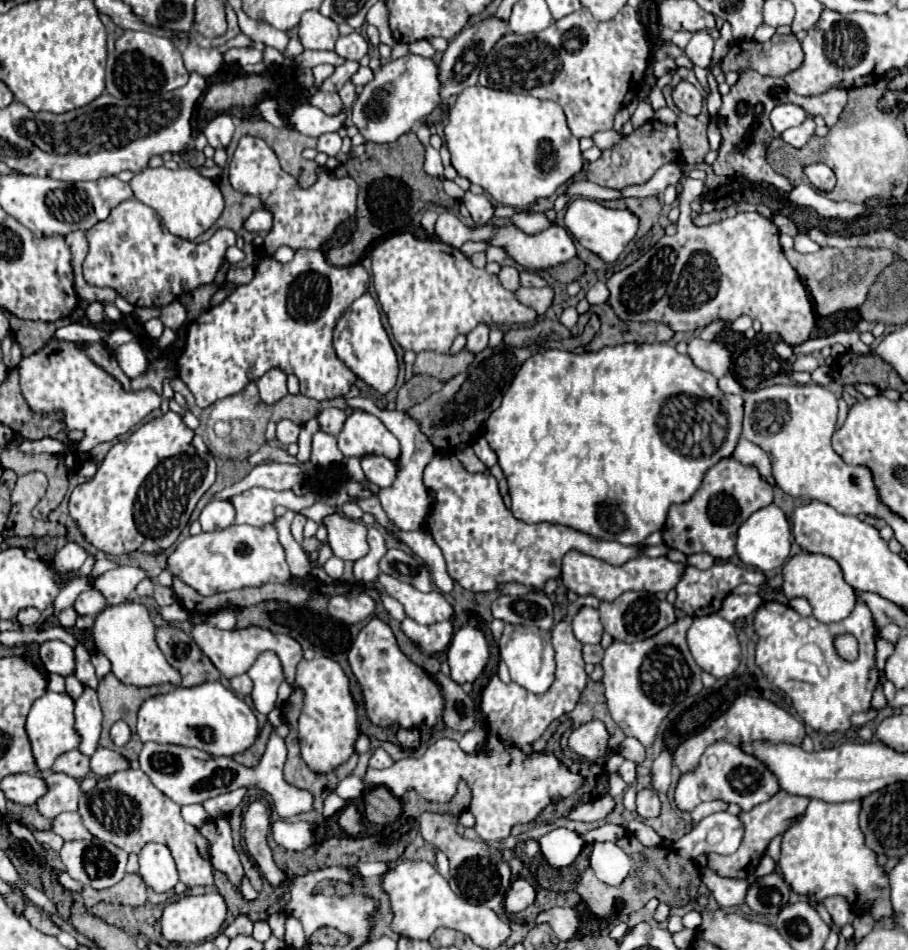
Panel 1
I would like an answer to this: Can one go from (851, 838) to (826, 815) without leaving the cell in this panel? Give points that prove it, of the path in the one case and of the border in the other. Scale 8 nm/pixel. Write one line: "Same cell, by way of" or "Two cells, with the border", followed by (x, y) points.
Same cell, by way of (832, 815)

